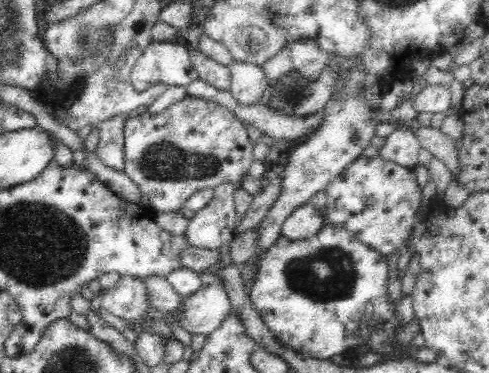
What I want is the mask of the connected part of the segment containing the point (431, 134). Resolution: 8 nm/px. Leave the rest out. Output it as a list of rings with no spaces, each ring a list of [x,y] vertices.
[[[414,118],[408,122],[402,123],[397,128],[406,127],[412,131],[414,136],[420,143],[420,148],[428,150],[433,158],[446,165],[449,171],[454,175],[458,172],[458,155],[457,148],[454,147],[454,141],[446,136],[441,129],[434,129],[432,126],[422,126],[422,124]]]

